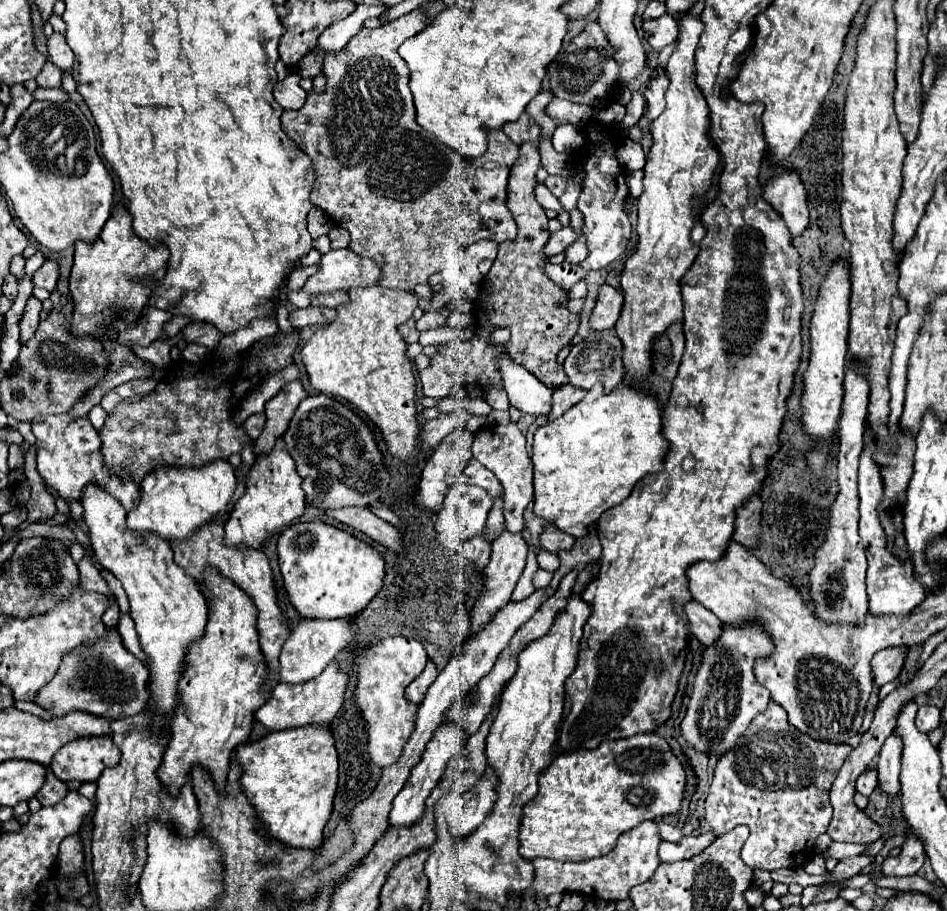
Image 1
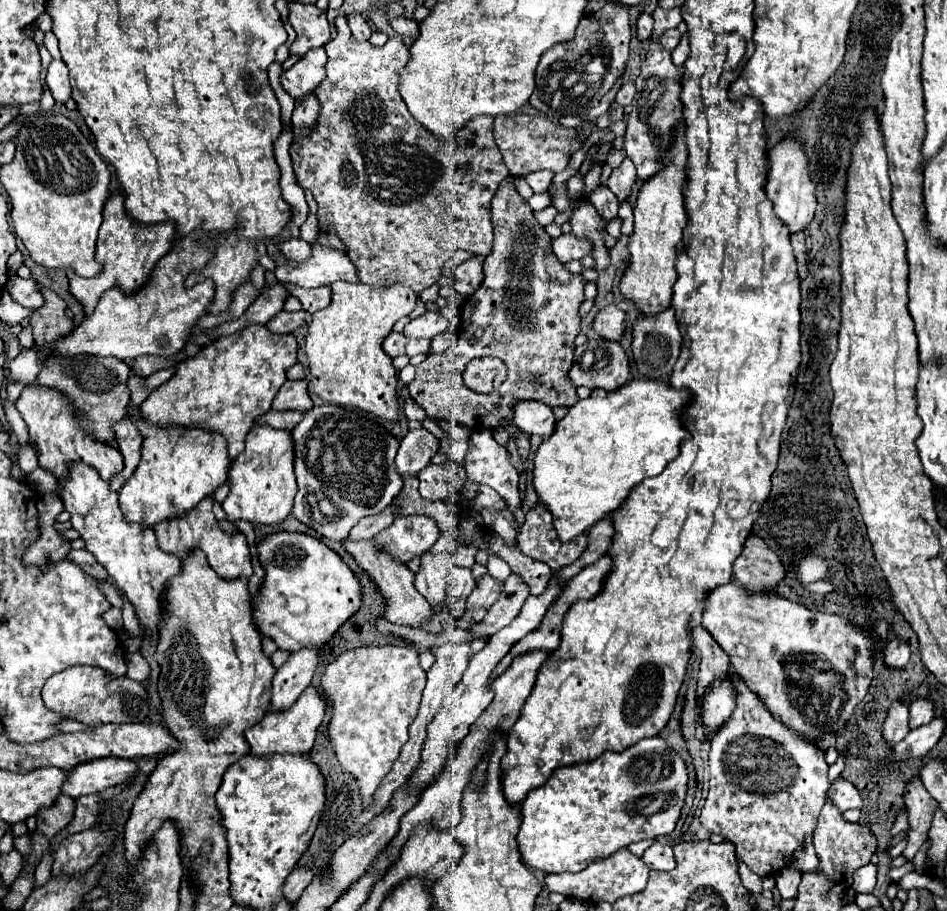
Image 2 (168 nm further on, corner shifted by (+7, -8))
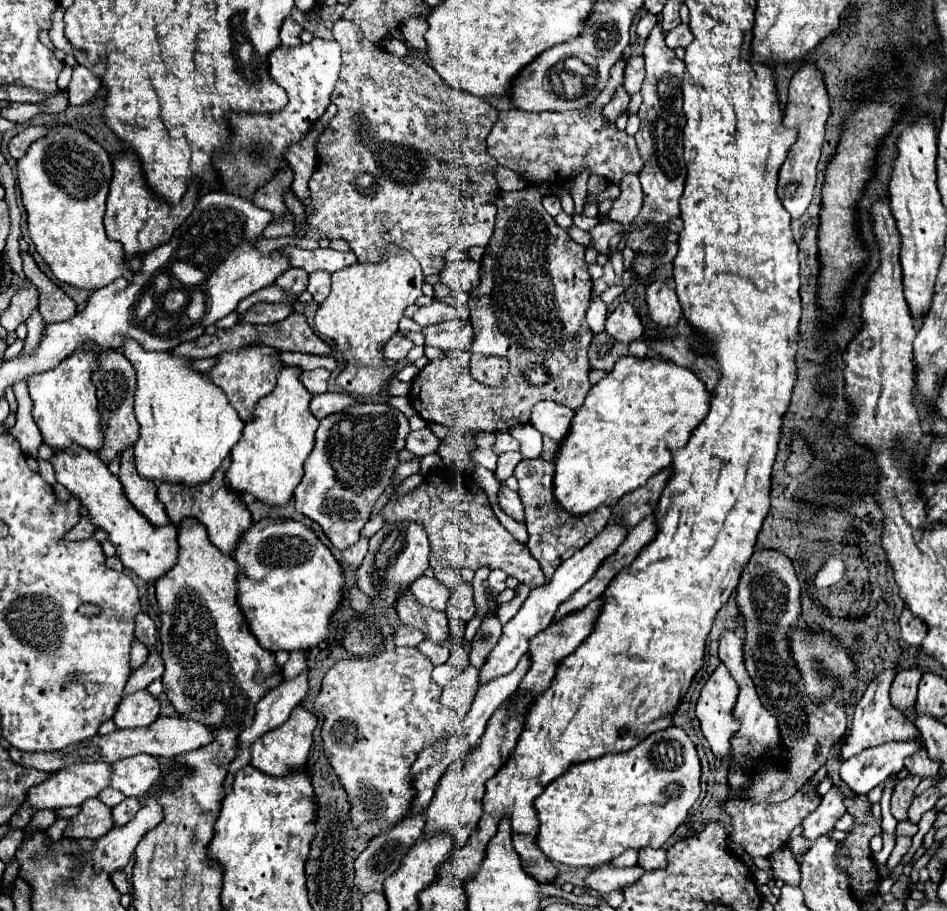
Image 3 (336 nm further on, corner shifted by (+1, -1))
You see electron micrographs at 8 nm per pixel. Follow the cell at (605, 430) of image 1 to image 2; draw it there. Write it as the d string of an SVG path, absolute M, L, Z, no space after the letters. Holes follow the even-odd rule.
M633 378L619 390L605 392L595 388L589 398L579 400L557 422L555 432L541 442L535 456L533 486L539 500L547 504L553 514L553 526L563 542L587 532L595 522L617 510L631 488L649 476L657 476L677 454L681 442L687 438L681 420L681 408L691 400L691 392L685 388L673 388L665 382Z

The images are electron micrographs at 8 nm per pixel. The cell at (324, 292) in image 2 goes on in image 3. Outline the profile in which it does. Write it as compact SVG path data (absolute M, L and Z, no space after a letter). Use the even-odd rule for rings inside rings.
M325 271L311 273L309 281L307 281L307 291L313 295L313 301L317 305L321 305L327 299L327 295L331 293L331 275Z

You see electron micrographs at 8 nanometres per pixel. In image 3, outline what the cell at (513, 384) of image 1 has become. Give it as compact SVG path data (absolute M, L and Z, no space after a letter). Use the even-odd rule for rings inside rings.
M539 401L531 411L529 423L539 433L549 435L555 441L561 441L569 431L569 423L571 423L573 415L575 415L575 411L565 407L565 405L561 405L561 403Z

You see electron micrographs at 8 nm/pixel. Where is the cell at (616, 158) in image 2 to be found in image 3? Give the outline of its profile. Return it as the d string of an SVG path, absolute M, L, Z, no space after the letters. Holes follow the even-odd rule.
M521 109L501 111L487 137L487 151L499 165L513 169L529 185L573 179L583 167L589 167L591 173L603 175L611 183L619 183L625 173L639 173L643 167L635 139L625 131L615 129L613 123L605 123L601 113L587 115L585 109L569 113L529 113Z

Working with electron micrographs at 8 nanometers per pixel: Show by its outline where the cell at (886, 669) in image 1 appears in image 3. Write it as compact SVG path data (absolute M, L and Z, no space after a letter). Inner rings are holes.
M909 609L903 611L901 619L899 619L899 625L901 625L901 637L907 645L915 645L919 647L923 637L925 637L925 623L921 623L921 619L917 619L915 615L911 615Z

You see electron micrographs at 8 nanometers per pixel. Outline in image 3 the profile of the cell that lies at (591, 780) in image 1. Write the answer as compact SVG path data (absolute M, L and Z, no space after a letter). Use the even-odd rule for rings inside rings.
M679 727L657 731L629 751L575 763L535 799L541 821L535 843L547 859L569 867L595 867L629 847L663 847L697 801L699 777L695 745Z

